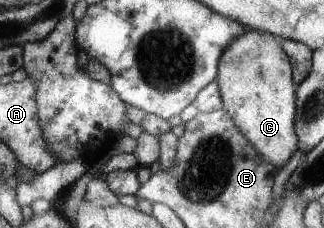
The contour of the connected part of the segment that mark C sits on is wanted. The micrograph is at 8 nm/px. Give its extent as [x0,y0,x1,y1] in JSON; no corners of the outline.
[214,29,297,168]

